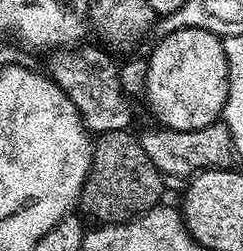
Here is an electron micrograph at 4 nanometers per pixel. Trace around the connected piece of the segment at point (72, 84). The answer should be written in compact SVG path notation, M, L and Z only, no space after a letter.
M79 45L56 54L56 59L51 63L50 74L55 84L67 94L69 101L77 105L79 116L87 126L88 132L126 131L132 126L130 123L133 103L121 89L120 64L114 63L101 48L87 46Z

